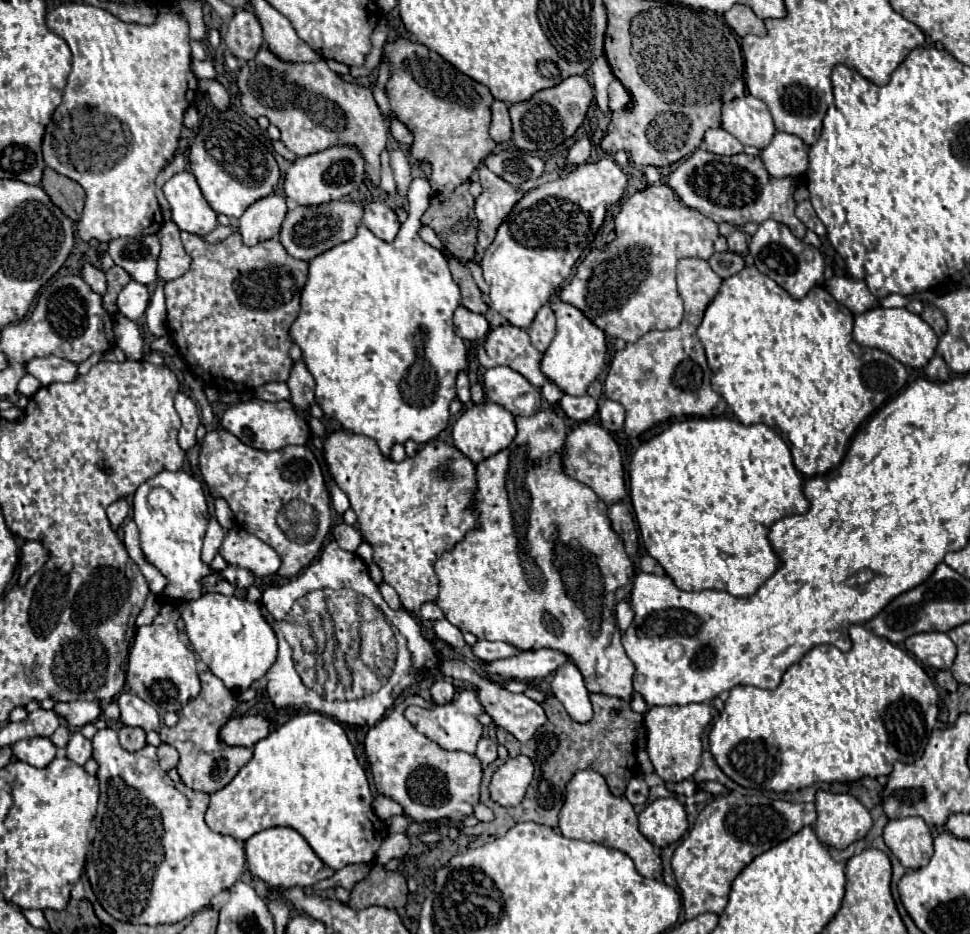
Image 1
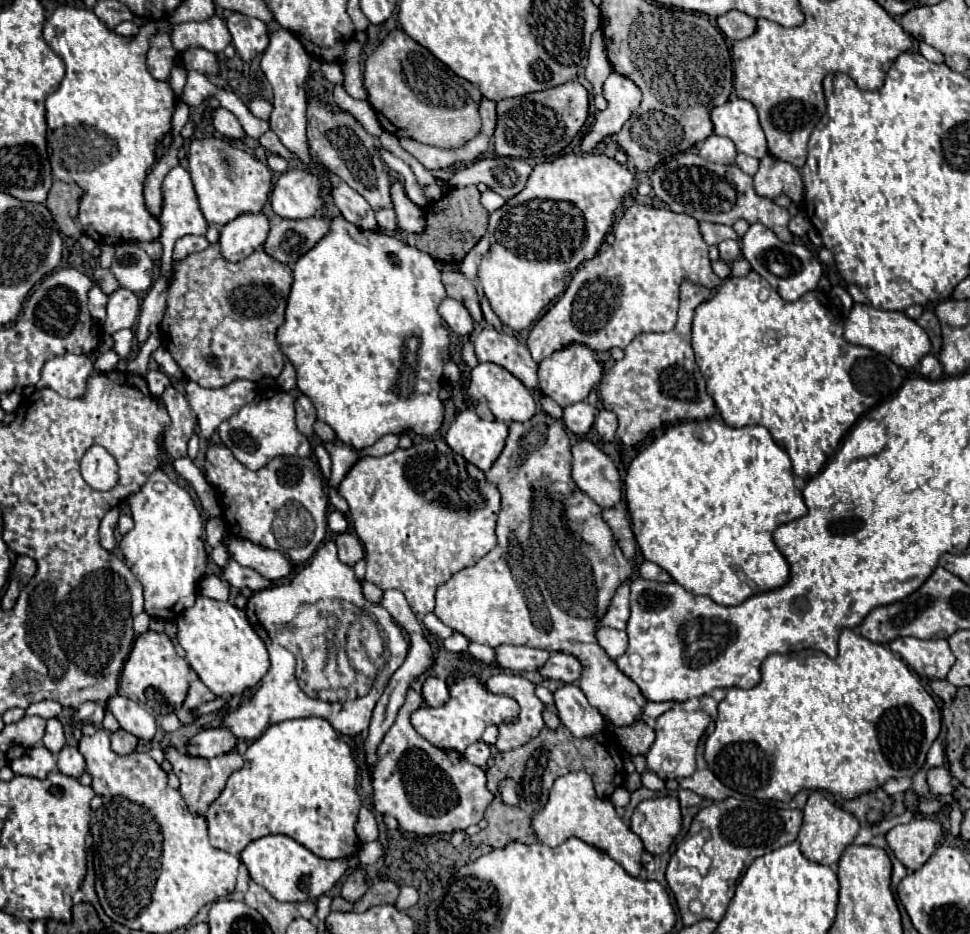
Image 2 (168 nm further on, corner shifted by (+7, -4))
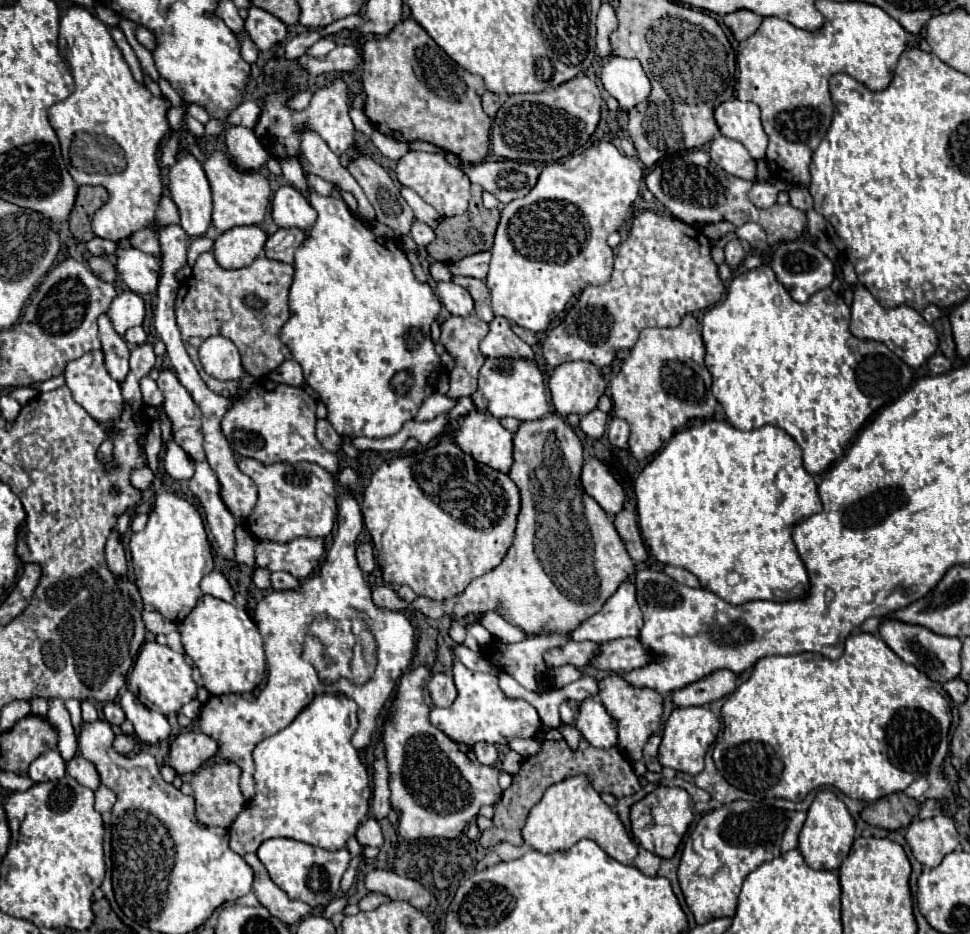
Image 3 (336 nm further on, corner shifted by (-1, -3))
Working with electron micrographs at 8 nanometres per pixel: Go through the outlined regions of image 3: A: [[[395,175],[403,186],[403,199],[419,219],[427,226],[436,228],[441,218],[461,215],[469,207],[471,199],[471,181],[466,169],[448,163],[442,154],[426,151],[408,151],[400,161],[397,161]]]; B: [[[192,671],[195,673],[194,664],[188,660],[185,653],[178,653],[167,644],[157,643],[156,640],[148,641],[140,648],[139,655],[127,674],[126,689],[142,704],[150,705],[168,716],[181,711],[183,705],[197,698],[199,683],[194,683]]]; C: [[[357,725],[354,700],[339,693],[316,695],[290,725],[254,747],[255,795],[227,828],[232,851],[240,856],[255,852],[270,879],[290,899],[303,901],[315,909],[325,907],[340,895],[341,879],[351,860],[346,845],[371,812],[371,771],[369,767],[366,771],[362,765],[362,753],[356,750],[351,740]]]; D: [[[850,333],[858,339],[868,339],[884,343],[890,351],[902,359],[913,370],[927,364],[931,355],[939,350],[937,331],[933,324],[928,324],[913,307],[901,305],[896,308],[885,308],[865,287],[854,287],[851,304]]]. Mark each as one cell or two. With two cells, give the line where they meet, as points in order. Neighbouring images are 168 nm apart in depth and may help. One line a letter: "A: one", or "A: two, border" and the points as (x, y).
A: two, border (403, 186), (415, 190), (439, 214), (440, 218)
B: one
C: two, border (345, 848), (328, 850), (295, 838), (276, 836), (267, 838), (255, 852)
D: one

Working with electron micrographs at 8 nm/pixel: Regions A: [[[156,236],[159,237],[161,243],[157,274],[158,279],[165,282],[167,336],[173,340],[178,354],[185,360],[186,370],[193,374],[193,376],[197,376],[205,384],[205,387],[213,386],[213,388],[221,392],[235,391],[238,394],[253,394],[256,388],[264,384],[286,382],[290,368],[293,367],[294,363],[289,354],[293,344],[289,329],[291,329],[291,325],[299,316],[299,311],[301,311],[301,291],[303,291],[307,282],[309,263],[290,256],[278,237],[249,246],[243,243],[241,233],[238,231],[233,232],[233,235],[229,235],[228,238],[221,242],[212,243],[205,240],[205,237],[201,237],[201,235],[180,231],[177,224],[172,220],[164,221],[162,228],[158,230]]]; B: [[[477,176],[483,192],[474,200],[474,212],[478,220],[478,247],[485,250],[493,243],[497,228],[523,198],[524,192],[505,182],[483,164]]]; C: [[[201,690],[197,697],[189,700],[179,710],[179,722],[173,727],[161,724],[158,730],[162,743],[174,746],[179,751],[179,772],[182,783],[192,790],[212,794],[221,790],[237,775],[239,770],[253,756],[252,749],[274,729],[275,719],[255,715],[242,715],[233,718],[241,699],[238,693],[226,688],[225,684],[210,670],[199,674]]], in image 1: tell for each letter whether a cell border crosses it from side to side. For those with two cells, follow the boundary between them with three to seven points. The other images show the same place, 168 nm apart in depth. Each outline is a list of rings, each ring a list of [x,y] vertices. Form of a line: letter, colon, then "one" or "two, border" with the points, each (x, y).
A: two, border (180, 231), (180, 240), (184, 250), (190, 257), (190, 265), (185, 273), (165, 283)
B: one
C: two, border (232, 716), (220, 729), (219, 738), (230, 746), (242, 745), (251, 749)

